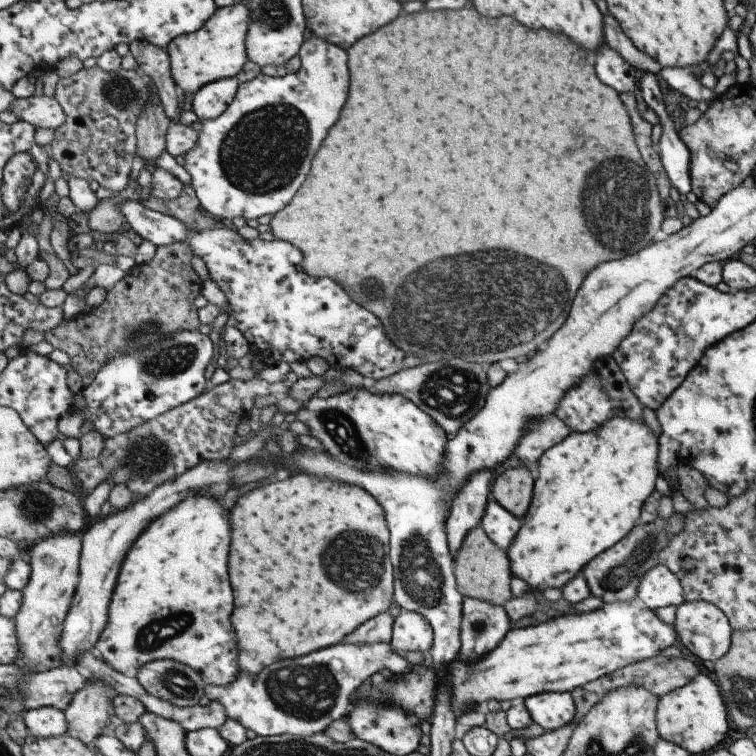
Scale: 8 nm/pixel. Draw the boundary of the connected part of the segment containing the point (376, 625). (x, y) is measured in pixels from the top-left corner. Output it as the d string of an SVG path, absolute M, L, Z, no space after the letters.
M381 612L379 616L371 618L362 625L360 629L355 630L346 642L355 645L367 644L389 644L392 643L392 633L394 630L395 617L388 612Z

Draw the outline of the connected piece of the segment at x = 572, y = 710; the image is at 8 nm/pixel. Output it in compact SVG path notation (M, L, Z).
M543 692L529 696L525 701L534 722L549 731L568 726L575 717L577 708L569 692Z

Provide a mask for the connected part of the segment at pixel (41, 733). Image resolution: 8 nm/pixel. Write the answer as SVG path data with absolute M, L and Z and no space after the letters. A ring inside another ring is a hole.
M59 708L28 709L23 718L28 733L37 737L63 736L69 731L67 716Z

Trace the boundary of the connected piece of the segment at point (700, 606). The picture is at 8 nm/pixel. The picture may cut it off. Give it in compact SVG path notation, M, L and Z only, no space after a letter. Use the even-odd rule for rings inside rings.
M697 600L694 602L683 602L676 608L675 621L672 623L672 626L675 628L677 638L679 638L679 647L684 652L689 652L701 660L708 660L712 663L717 658L725 655L727 648L729 648L732 629L719 608L716 608L709 602Z

